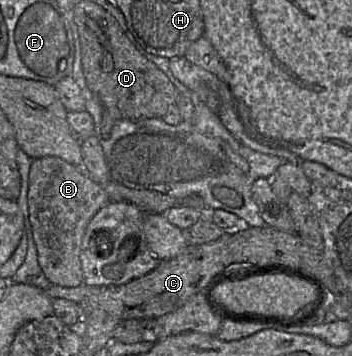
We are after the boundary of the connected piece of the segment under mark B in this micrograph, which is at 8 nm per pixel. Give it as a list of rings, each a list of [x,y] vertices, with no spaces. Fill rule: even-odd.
[[[54,156],[32,161],[28,180],[29,221],[37,249],[38,263],[51,284],[68,288],[84,284],[80,261],[82,239],[90,220],[109,202],[111,200],[105,190],[95,183],[83,168],[74,167]]]

